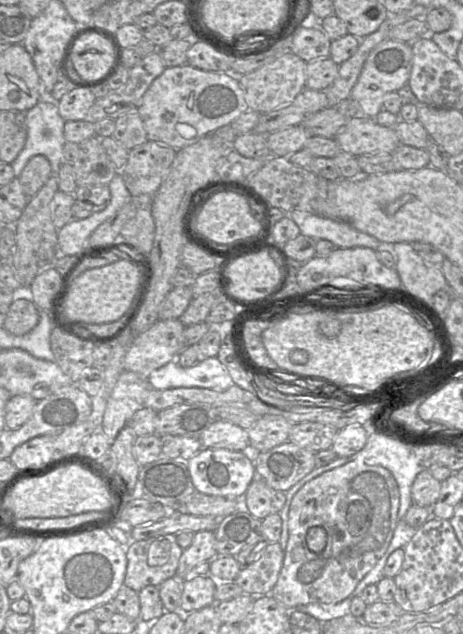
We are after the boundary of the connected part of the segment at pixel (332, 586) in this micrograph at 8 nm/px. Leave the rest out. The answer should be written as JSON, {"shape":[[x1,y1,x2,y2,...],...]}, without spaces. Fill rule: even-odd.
{"shape":[[360,461,348,462,342,466,326,471,307,482,297,491,290,503,288,519,289,537,284,551,283,565,270,595,287,608,288,611,310,603,336,604,343,601,354,591,357,584,372,570,388,549,398,523,399,501,400,494,398,485,390,471,382,466,367,465]]}

